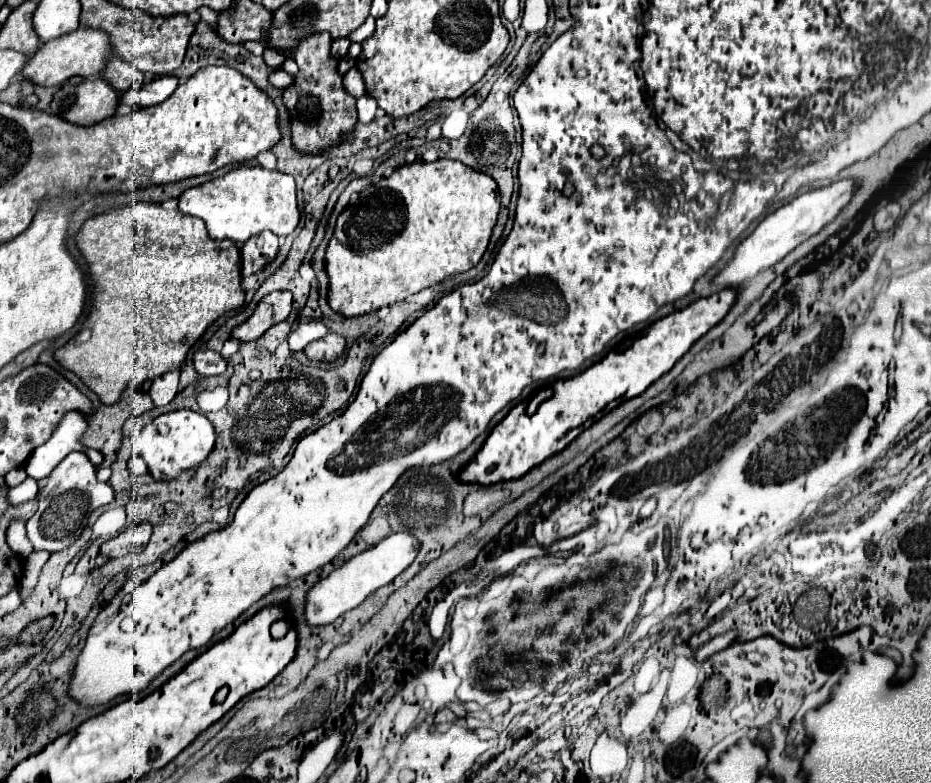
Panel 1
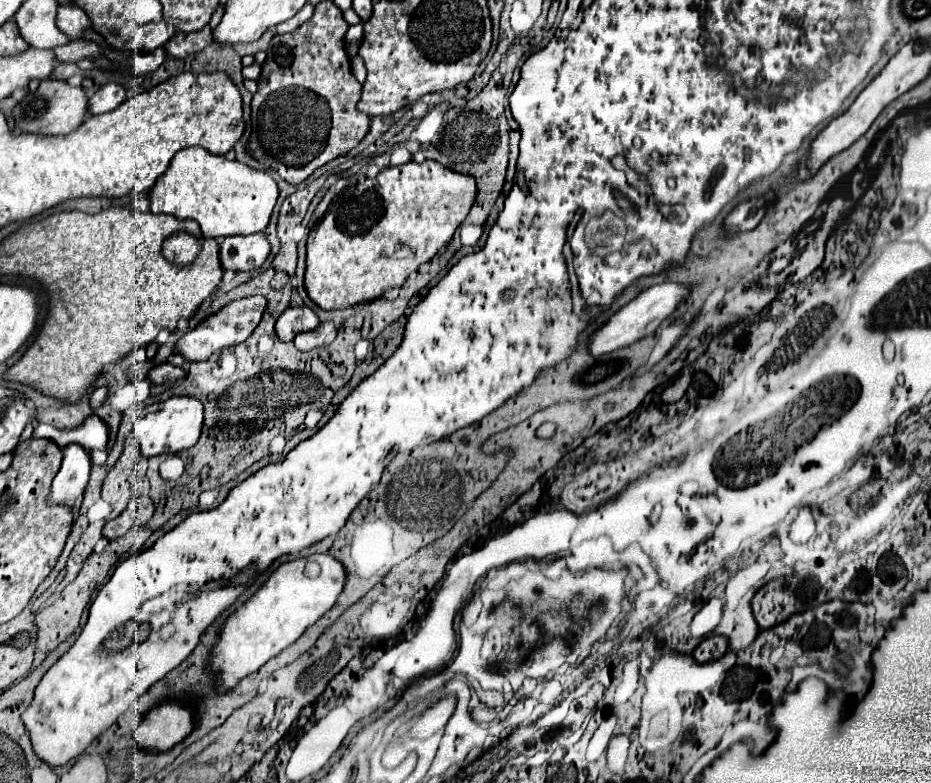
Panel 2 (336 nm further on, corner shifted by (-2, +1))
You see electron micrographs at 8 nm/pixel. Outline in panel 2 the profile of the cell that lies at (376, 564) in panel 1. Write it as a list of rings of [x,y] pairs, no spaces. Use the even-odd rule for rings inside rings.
[[[308,555],[294,561],[288,561],[280,565],[270,579],[258,589],[258,593],[246,601],[232,617],[228,617],[226,625],[222,627],[222,637],[218,645],[212,649],[212,671],[218,673],[222,687],[234,687],[244,675],[250,675],[252,671],[258,671],[268,659],[276,657],[280,651],[290,647],[300,639],[300,635],[318,619],[322,619],[338,601],[340,593],[344,591],[348,581],[348,569],[334,559],[332,555]]]

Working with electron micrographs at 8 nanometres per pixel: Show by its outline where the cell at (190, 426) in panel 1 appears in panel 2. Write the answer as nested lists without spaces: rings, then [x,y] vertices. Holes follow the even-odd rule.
[[[170,397],[166,401],[148,405],[138,411],[134,419],[134,437],[142,445],[144,457],[156,457],[164,453],[180,453],[184,449],[190,449],[198,443],[202,435],[202,423],[204,423],[204,405],[194,397]]]

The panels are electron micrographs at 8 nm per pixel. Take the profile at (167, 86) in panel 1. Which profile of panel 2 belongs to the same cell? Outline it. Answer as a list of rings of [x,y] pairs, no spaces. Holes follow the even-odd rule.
[[[106,83],[102,85],[94,97],[90,97],[90,113],[108,113],[108,111],[114,111],[122,101],[126,101],[128,97],[128,89],[120,83]]]

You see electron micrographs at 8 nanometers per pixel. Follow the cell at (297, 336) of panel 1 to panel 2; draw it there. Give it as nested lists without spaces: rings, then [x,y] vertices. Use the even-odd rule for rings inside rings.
[[[290,307],[276,321],[276,333],[280,341],[294,341],[298,333],[312,331],[320,325],[316,313],[308,307]]]

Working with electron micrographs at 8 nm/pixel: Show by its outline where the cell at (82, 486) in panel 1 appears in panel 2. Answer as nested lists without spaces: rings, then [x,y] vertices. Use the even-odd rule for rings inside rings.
[[[76,445],[64,447],[62,453],[64,453],[62,467],[52,481],[48,503],[68,507],[70,511],[76,513],[90,481],[92,461],[90,455]]]

